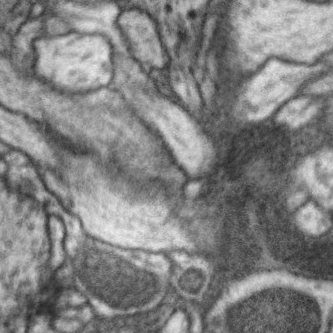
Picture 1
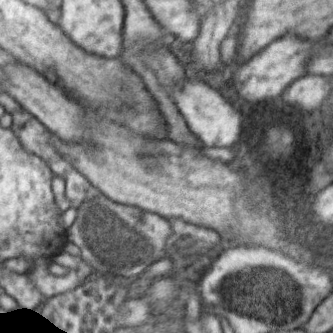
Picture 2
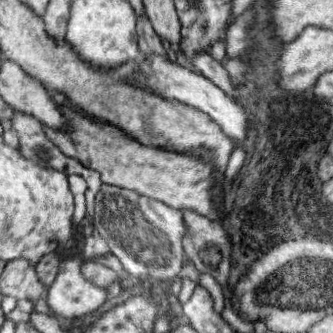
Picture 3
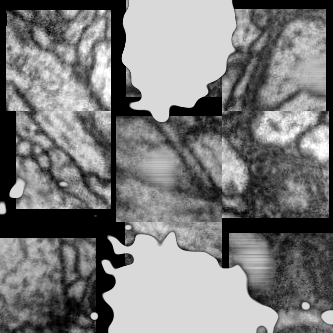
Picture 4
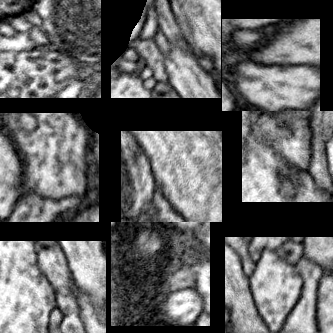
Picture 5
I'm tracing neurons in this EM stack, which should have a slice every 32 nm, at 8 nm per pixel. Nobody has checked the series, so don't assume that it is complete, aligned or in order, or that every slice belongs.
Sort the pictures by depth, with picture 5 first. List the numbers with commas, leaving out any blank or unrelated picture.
5, 2, 4, 1, 3

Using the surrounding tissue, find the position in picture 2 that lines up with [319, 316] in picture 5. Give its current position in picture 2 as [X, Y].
[158, 13]

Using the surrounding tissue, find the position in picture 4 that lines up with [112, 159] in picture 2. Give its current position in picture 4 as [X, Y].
[146, 218]

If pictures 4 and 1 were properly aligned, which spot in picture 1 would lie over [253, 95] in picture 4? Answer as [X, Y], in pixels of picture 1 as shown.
[218, 62]

